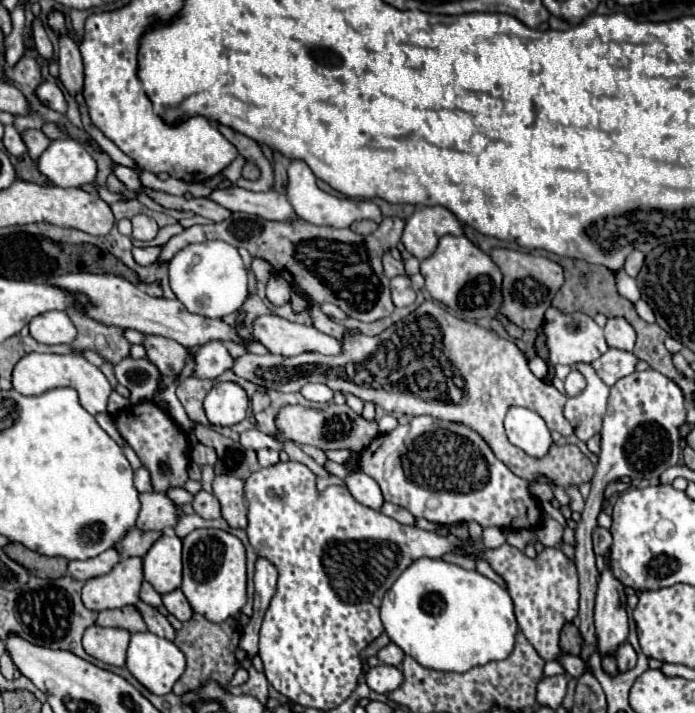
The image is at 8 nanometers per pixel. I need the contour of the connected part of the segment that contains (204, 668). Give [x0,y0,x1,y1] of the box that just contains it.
[173,614,241,696]

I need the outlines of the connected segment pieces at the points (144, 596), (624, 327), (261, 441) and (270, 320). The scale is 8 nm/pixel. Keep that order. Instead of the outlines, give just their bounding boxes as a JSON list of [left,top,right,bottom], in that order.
[[139,580,163,608],[605,318,635,352],[241,428,281,450],[253,314,341,356]]

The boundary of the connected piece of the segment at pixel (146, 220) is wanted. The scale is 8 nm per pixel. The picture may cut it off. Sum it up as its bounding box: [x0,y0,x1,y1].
[131,216,159,242]

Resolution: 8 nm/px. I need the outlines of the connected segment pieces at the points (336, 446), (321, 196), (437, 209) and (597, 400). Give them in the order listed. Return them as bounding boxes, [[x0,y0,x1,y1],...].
[[277,404,379,450],[287,160,381,228],[401,206,463,260],[565,362,609,442]]

